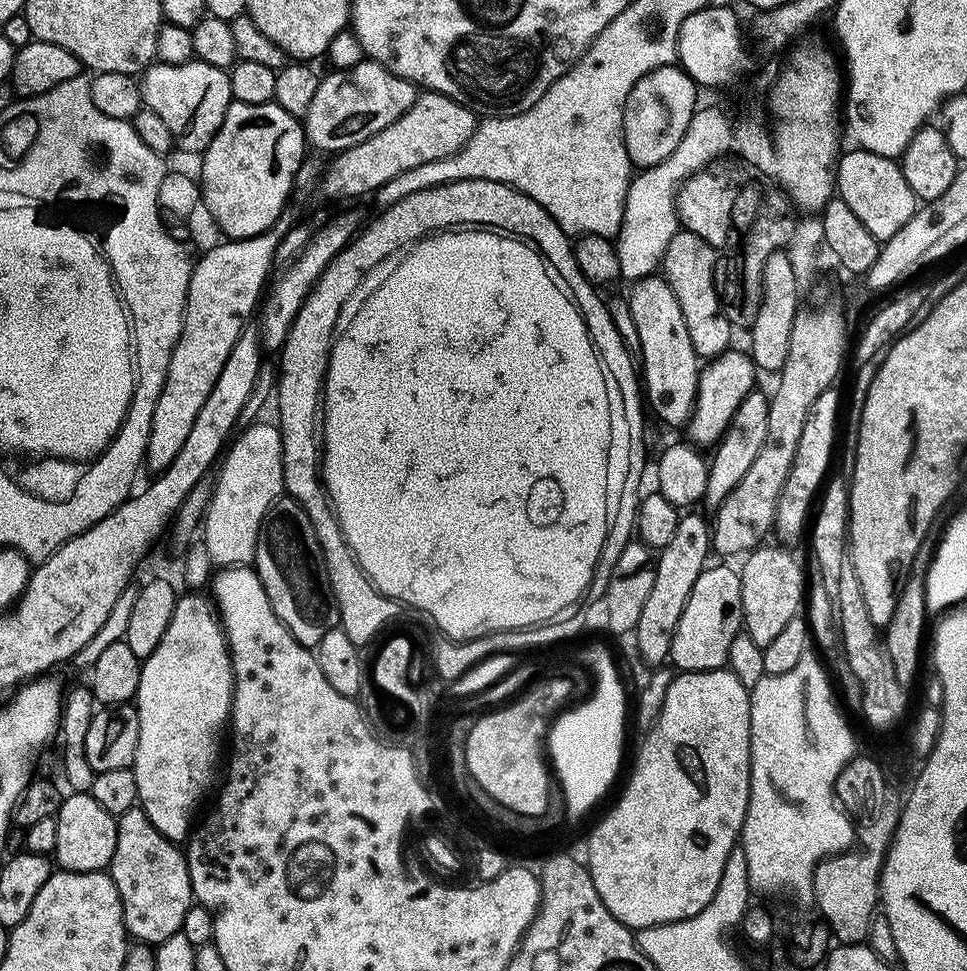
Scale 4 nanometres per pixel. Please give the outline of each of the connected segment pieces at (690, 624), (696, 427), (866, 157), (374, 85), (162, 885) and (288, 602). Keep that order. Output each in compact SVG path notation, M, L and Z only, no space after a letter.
M705 569L694 586L671 647L671 663L679 673L721 671L728 664L732 644L743 629L742 590L742 577L737 569Z
M729 350L715 359L709 359L703 365L696 395L696 408L686 425L686 433L688 432L689 436L687 439L695 447L701 450L712 450L717 447L726 436L727 428L738 414L744 400L757 391L756 376L758 377L757 366L747 351Z
M855 150L843 157L839 165L838 188L846 205L858 216L870 234L881 242L887 242L914 218L918 210L917 196L906 180L903 167L895 160L887 160L873 152Z
M363 62L353 69L329 73L321 79L318 95L302 120L307 143L320 152L339 154L365 144L370 138L382 134L382 130L394 126L398 118L416 105L417 85L398 78L381 64Z
M139 806L130 809L124 816L119 817L118 821L117 849L110 867L110 875L112 881L118 886L118 894L122 898L124 925L128 928L129 937L142 944L159 946L174 938L175 935L183 933L194 947L203 948L206 944L211 945L215 939L213 916L203 906L192 908L194 897L187 855L158 832L154 822L150 822L144 809Z
M281 498L269 510L262 522L254 570L260 575L262 586L266 586L266 594L270 594L274 614L278 614L286 630L290 630L304 648L316 650L326 634L341 627L314 522L310 522L310 514L306 514L296 500Z

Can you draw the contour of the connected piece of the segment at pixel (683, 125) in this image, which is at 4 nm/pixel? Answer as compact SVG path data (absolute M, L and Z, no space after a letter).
M677 65L662 67L640 80L625 108L625 142L633 167L651 170L677 152L696 116L700 95L698 85Z

